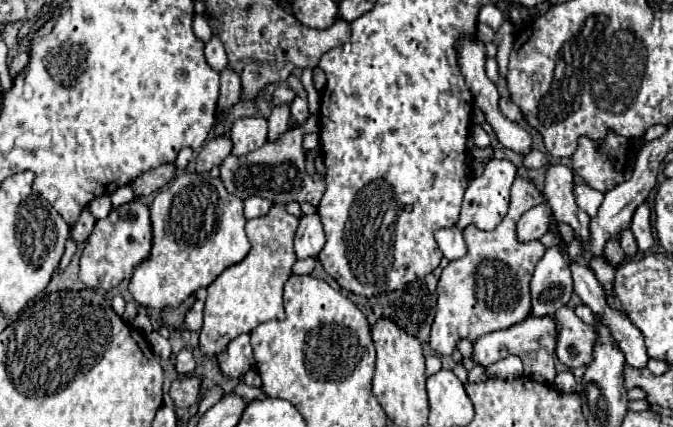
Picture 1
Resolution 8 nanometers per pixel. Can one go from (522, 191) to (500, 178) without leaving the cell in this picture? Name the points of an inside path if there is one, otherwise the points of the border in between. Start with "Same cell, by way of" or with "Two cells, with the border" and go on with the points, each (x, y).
Two cells, with the border (478, 229), (493, 231), (493, 229), (496, 229), (501, 224), (501, 221), (503, 221), (508, 213), (511, 202), (511, 189), (518, 176)

